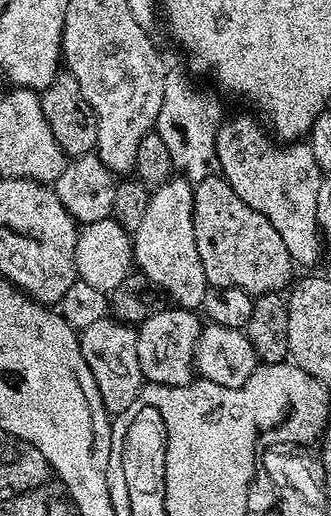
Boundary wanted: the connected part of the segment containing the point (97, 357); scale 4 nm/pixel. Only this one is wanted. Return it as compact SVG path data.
M107 317L88 325L88 329L80 332L78 340L80 341L80 353L84 353L84 361L88 361L88 369L92 369L92 377L96 377L96 385L100 391L100 401L104 403L104 409L116 417L136 401L136 397L142 391L144 380L142 370L140 369L140 357L136 357L136 337L137 330L129 323L122 323L113 317Z

